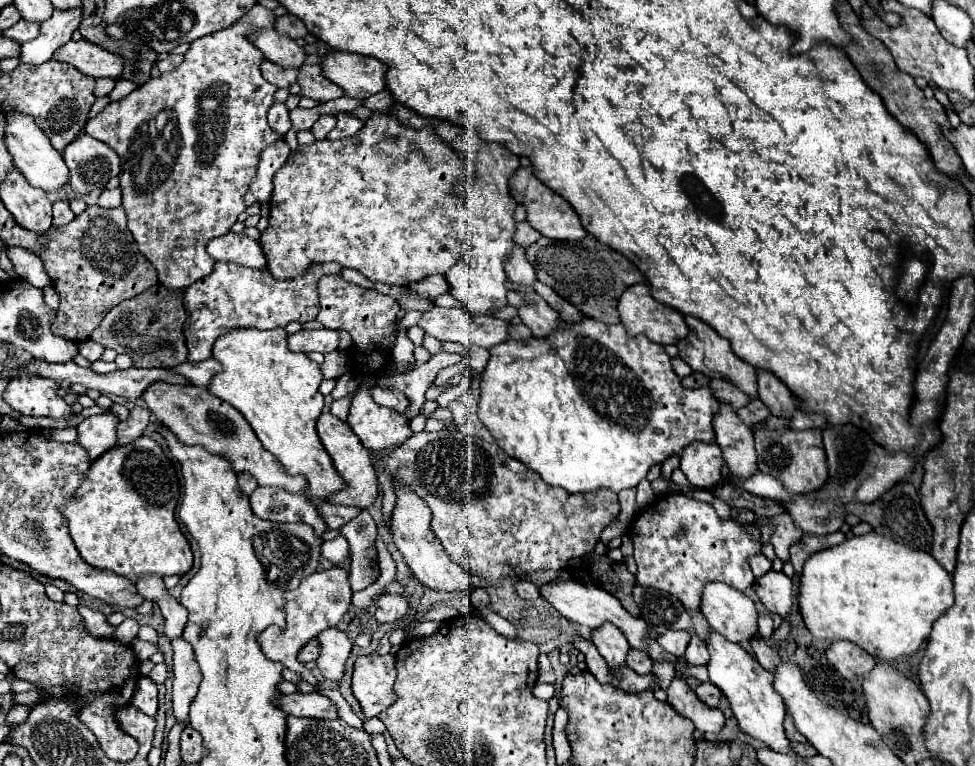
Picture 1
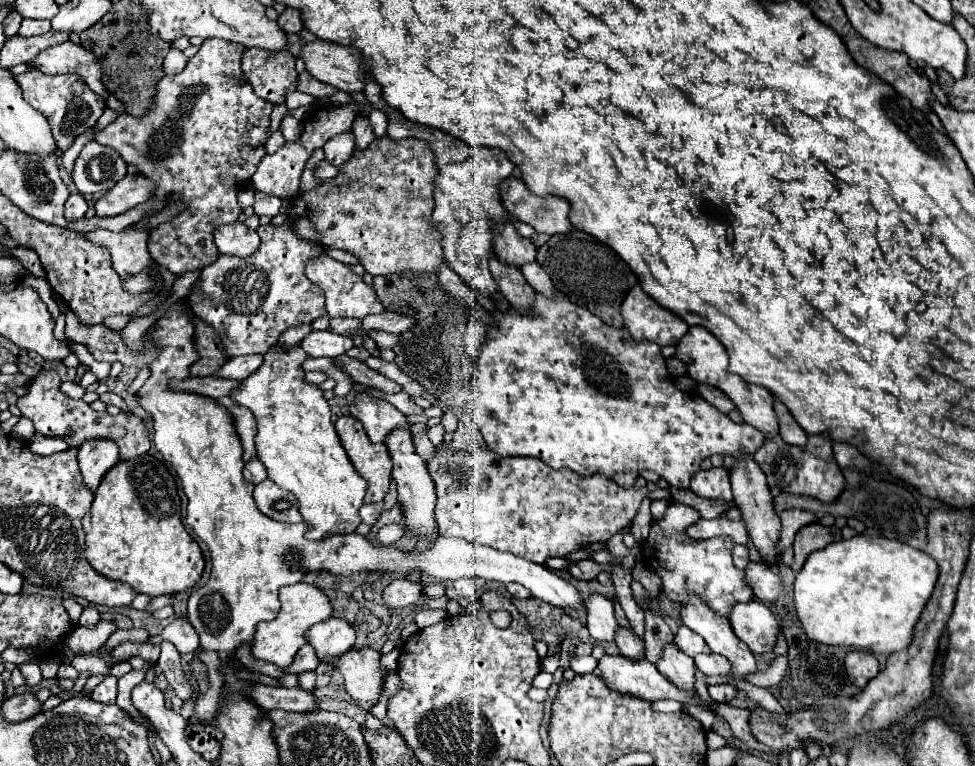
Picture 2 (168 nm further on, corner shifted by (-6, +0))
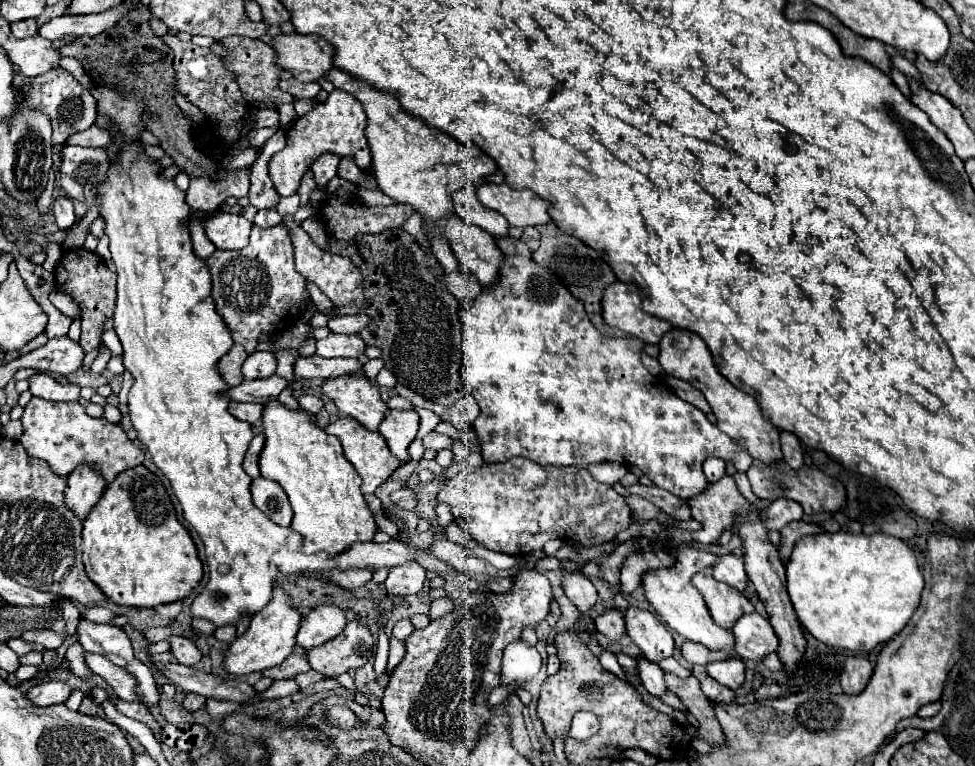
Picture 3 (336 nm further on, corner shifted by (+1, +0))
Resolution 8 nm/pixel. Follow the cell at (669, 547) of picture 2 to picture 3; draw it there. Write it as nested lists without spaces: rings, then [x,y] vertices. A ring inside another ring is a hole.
[[[711,566],[709,568],[703,568],[701,572],[697,572],[691,578],[691,584],[703,594],[713,620],[721,628],[731,630],[733,624],[735,624],[735,620],[739,620],[737,616],[743,616],[747,612],[753,612],[751,602],[741,592],[733,590],[725,582],[713,580]]]

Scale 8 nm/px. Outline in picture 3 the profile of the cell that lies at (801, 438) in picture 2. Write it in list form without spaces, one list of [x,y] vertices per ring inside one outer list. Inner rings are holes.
[[[781,430],[779,434],[781,434],[781,452],[783,452],[785,462],[791,468],[801,468],[801,464],[803,464],[803,446],[801,446],[799,438],[791,432],[785,432],[785,430]]]

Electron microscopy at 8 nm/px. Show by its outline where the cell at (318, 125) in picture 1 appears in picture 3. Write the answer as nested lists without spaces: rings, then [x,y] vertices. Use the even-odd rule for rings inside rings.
[[[333,90],[325,102],[317,104],[311,112],[297,118],[295,124],[287,132],[287,138],[289,138],[287,146],[281,152],[273,154],[269,160],[269,176],[273,180],[277,194],[279,196],[295,194],[303,172],[323,152],[333,152],[337,156],[349,156],[355,160],[355,164],[361,170],[369,170],[371,152],[367,146],[367,138],[363,134],[365,124],[367,124],[367,116],[365,116],[363,106],[349,92],[343,92],[343,90]]]

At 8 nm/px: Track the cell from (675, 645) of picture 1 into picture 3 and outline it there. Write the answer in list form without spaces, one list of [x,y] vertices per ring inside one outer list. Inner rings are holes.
[[[689,640],[681,646],[681,654],[683,654],[683,658],[685,658],[689,664],[709,664],[709,662],[725,660],[725,658],[727,658],[725,652],[711,652],[711,650],[707,650],[707,648],[703,648],[701,644],[689,642]]]

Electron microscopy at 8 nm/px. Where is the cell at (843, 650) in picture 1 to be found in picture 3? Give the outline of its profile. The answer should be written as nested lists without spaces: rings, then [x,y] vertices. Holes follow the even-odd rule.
[[[849,656],[845,660],[845,668],[841,672],[841,688],[845,694],[859,694],[869,678],[871,678],[871,672],[873,672],[873,666],[867,658],[861,658],[861,656]]]

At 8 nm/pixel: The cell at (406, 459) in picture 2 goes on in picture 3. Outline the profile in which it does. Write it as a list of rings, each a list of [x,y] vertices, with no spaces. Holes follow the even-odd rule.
[[[389,410],[385,420],[379,424],[379,434],[387,440],[387,446],[393,456],[397,456],[401,462],[411,462],[411,456],[407,452],[409,444],[413,442],[419,428],[419,416],[415,410]]]

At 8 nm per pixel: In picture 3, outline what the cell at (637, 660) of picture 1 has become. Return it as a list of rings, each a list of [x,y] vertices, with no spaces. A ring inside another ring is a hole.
[[[611,608],[605,614],[601,614],[599,618],[595,618],[595,630],[603,636],[607,636],[609,640],[621,640],[625,636],[625,620],[623,614],[619,614],[619,610]]]

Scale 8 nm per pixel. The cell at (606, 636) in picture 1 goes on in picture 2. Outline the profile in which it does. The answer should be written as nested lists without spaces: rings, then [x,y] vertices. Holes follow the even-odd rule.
[[[590,594],[584,600],[586,612],[588,612],[588,630],[590,636],[596,642],[612,642],[616,632],[616,620],[614,620],[614,606],[612,600],[608,600],[604,594]]]

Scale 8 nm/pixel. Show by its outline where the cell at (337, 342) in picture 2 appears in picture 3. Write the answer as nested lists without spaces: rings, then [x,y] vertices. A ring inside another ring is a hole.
[[[329,334],[323,340],[317,340],[317,356],[323,358],[335,358],[335,356],[347,356],[357,358],[365,352],[365,342],[357,334]]]

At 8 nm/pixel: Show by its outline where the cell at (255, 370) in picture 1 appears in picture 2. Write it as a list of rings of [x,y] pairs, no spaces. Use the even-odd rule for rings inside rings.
[[[274,346],[268,354],[264,354],[264,364],[258,368],[242,386],[232,392],[232,400],[250,408],[258,420],[258,434],[256,434],[256,452],[258,460],[264,464],[266,474],[274,480],[280,488],[292,492],[300,504],[300,514],[308,524],[306,538],[308,540],[322,540],[334,534],[350,534],[356,532],[362,518],[358,514],[360,506],[364,504],[366,482],[350,464],[346,450],[338,438],[338,432],[332,424],[332,412],[328,402],[324,400],[318,386],[310,386],[304,382],[302,362],[306,360],[306,352],[302,348],[280,348]]]

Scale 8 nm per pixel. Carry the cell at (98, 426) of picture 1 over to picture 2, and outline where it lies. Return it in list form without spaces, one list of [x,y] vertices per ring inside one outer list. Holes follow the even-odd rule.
[[[90,440],[78,450],[78,464],[84,484],[96,492],[106,472],[118,464],[118,448],[110,440]]]

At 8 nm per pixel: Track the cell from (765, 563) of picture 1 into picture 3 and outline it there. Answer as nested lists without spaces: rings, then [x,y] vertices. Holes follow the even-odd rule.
[[[681,544],[679,548],[679,558],[671,568],[657,568],[657,570],[649,570],[643,576],[643,588],[645,588],[645,596],[651,602],[651,606],[657,610],[657,614],[667,622],[667,626],[675,632],[679,632],[683,638],[693,640],[703,644],[709,650],[723,650],[729,658],[737,658],[735,654],[735,638],[731,634],[731,630],[719,628],[711,614],[709,608],[701,596],[701,592],[697,592],[691,586],[691,576],[695,572],[699,572],[705,566],[713,566],[721,556],[693,548],[691,544]]]

